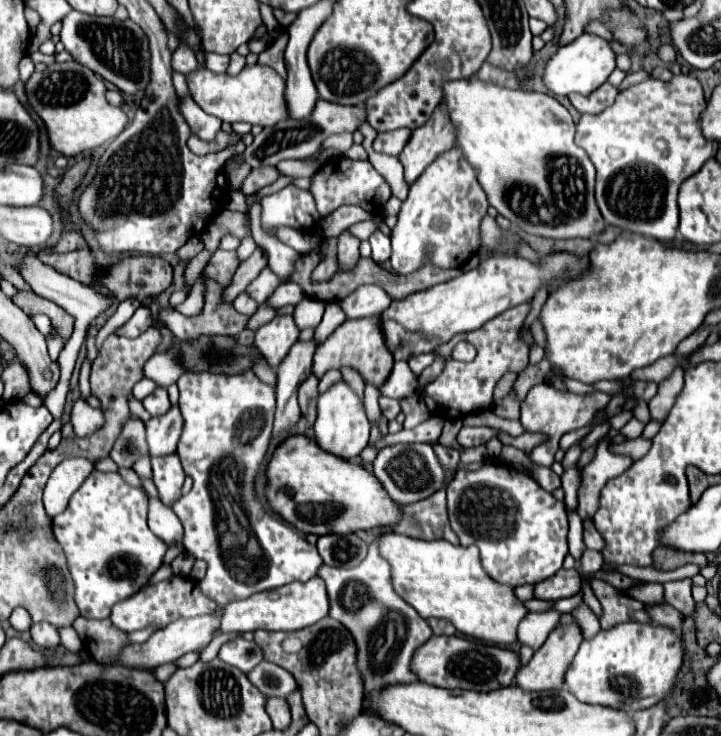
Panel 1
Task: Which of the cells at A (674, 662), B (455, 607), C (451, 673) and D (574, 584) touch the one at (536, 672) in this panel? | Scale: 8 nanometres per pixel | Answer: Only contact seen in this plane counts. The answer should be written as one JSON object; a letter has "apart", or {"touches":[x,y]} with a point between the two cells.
{"A":{"touches":[571,662]},"B":"apart","C":{"touches":[516,674]},"D":"apart"}

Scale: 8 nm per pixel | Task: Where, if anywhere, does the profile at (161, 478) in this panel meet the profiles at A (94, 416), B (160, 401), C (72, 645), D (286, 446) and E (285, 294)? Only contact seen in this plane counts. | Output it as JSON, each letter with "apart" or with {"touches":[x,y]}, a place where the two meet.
{"A":"apart","B":"apart","C":"apart","D":"apart","E":"apart"}

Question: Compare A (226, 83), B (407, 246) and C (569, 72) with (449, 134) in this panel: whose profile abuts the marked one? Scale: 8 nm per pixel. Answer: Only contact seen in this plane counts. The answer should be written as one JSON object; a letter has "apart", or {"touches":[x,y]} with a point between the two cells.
{"A":"apart","B":{"touches":[431,162]},"C":"apart"}

